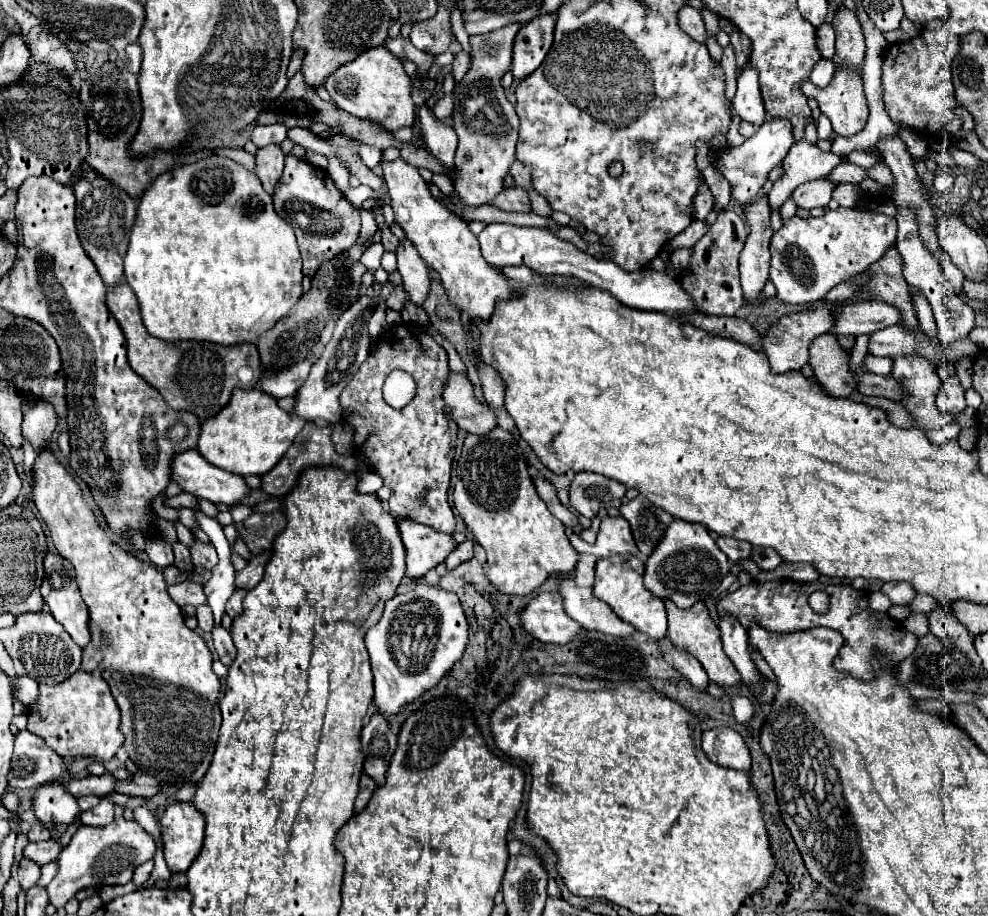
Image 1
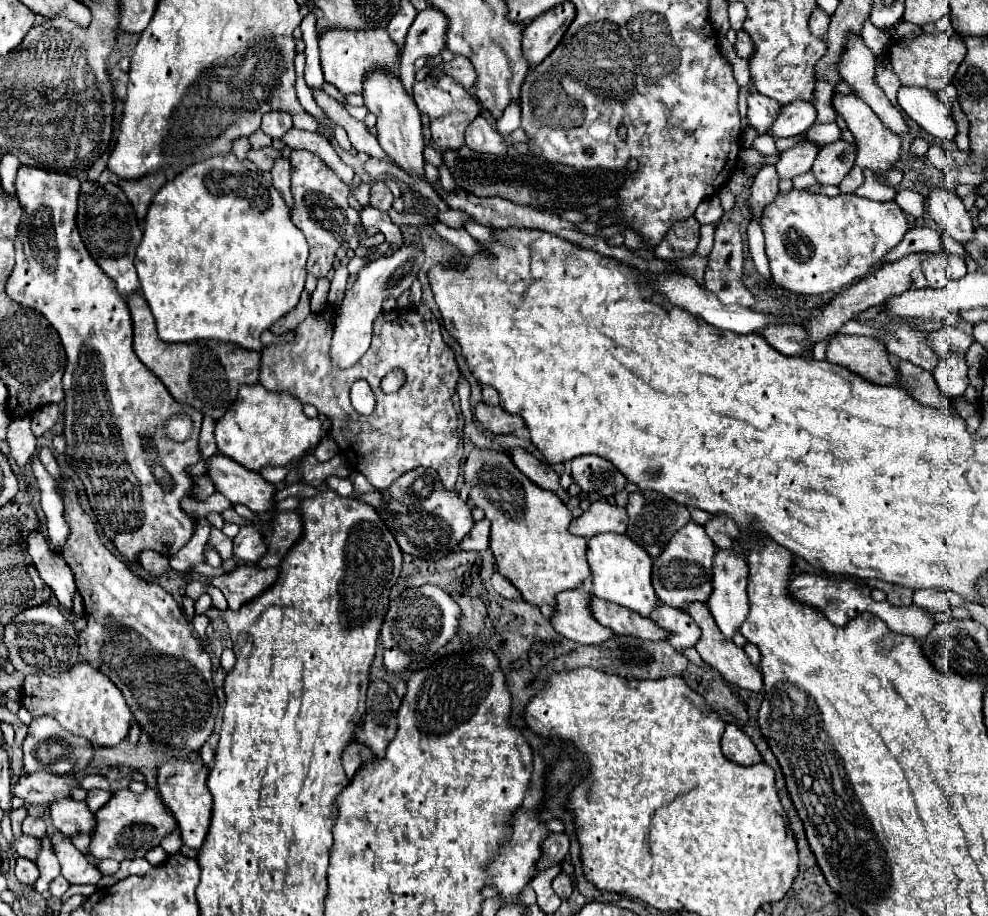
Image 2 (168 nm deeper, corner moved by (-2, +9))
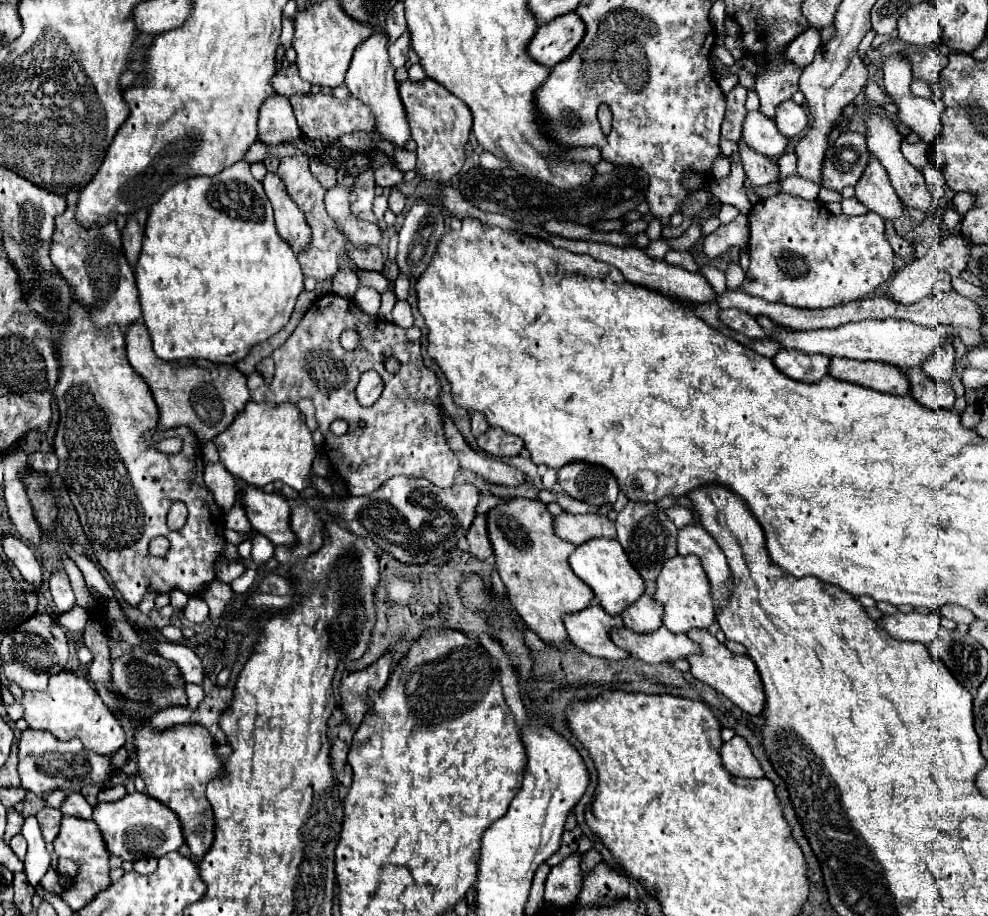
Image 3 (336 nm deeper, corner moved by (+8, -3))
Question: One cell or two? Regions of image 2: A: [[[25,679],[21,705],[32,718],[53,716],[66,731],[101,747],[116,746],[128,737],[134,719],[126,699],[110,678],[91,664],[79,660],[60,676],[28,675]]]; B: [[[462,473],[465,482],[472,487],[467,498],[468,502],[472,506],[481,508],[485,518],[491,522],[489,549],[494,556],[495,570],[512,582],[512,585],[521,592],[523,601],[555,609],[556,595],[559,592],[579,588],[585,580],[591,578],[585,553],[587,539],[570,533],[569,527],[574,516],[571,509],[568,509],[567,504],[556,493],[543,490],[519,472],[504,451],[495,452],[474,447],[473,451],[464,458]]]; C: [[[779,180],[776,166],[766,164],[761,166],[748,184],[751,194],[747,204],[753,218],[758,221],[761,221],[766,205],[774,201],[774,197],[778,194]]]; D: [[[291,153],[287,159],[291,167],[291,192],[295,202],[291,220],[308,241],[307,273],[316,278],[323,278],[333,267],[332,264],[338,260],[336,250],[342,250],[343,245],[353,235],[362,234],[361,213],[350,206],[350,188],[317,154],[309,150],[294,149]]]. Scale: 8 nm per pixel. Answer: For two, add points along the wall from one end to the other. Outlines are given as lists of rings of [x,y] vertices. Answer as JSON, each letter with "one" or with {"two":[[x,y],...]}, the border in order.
{"A":"one","B":"one","C":"one","D":"one"}

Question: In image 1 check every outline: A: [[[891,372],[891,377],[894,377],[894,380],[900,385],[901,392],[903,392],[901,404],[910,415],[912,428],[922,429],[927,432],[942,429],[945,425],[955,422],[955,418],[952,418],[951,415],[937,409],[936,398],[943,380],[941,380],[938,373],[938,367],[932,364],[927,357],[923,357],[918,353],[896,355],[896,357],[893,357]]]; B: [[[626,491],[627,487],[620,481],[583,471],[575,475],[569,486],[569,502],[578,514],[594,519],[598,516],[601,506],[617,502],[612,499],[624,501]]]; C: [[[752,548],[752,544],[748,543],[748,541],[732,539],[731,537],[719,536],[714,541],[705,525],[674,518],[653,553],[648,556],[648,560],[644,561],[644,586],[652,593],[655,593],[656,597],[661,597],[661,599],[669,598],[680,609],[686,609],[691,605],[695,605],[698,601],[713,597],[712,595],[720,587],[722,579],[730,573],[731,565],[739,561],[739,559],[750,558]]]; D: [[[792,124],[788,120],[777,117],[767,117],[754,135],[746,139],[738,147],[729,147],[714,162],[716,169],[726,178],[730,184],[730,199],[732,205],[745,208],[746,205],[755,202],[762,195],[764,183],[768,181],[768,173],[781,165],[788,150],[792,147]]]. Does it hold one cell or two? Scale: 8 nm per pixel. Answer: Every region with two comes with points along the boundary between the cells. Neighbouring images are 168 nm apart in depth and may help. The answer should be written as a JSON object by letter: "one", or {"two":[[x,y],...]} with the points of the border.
{"A":"one","B":"one","C":{"two":[[716,541],[717,546],[731,564]]},"D":"one"}

